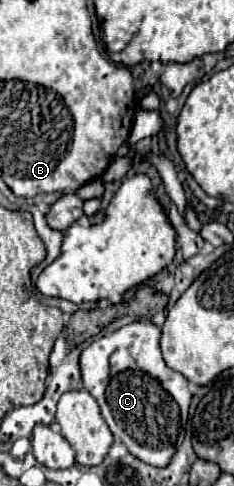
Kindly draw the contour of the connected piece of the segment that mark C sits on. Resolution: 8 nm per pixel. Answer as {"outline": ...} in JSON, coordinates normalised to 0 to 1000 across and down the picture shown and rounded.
{"outline":[[[594,656],[551,665],[415,698],[346,726],[346,772],[363,800],[423,829],[474,891],[551,932],[628,957],[714,961],[756,920],[782,912],[821,811],[799,800],[799,780],[705,751],[679,698],[688,677],[645,660]]]}

